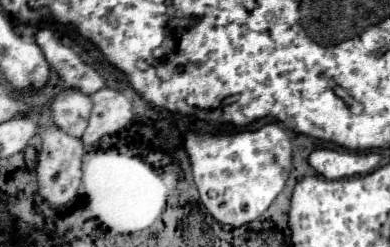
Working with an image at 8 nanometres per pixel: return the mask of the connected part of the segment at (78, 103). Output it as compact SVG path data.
M65 89L52 99L51 121L67 135L81 137L87 127L93 103L88 95L77 89Z

